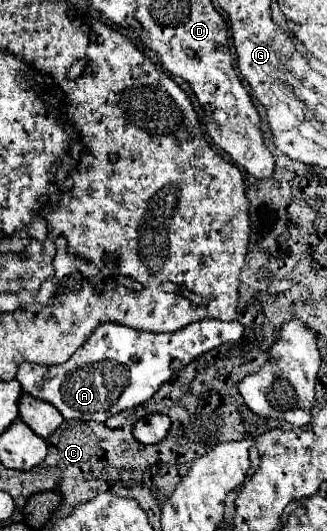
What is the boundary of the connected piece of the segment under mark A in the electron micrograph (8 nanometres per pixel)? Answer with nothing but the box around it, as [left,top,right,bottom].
[16,320,242,422]

